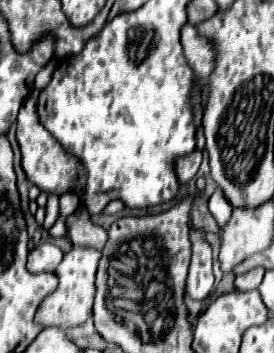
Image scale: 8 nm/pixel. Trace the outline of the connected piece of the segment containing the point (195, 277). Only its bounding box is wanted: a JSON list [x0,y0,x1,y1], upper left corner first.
[186,229,214,301]

